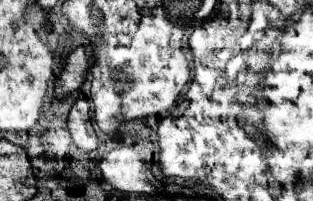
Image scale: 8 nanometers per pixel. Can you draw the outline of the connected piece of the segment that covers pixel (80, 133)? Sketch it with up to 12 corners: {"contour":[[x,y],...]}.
{"contour":[[74,105],[68,131],[80,151],[98,147],[88,107]]}

